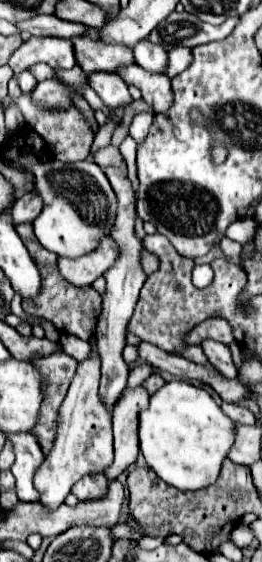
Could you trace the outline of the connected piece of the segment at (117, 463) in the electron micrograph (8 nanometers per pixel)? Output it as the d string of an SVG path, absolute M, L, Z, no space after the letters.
M138 386L134 390L124 390L122 398L112 410L114 428L114 462L104 470L108 480L118 478L126 468L130 468L138 458L138 412L148 406L148 392Z

